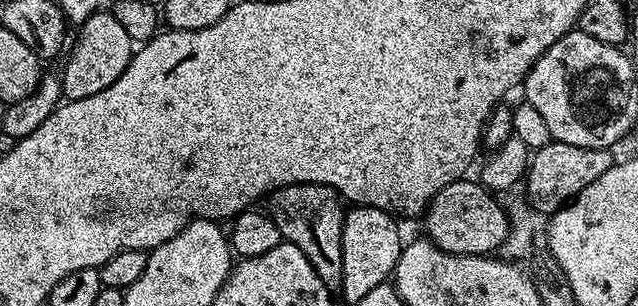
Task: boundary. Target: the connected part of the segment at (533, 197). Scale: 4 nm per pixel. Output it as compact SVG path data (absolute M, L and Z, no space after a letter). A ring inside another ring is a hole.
M551 139L544 147L533 150L530 167L526 171L524 186L526 196L539 213L553 215L563 205L574 200L588 183L596 183L604 171L608 171L616 164L610 149L593 149L592 147L572 147L572 143L560 143Z

